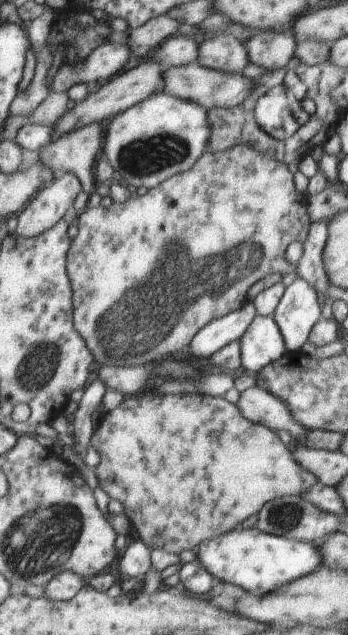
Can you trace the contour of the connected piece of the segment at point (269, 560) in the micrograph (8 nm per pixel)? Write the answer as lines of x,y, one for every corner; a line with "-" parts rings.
237,527
229,533
203,542
196,551
196,561
201,563
215,581
237,585
256,597
269,595
323,566
321,551
313,542
266,534
256,527

